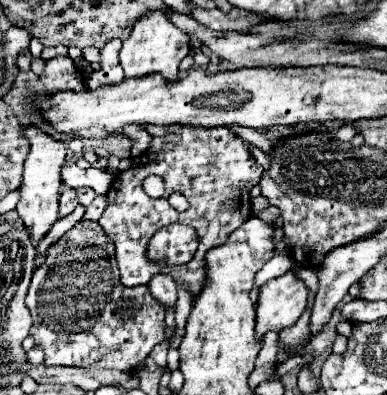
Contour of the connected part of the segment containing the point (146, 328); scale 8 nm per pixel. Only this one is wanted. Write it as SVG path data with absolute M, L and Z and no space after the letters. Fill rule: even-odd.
M80 226L76 228L70 228L56 244L52 244L48 248L48 254L46 254L46 262L34 270L34 276L32 276L32 284L28 288L28 296L26 296L26 306L32 314L32 328L30 328L30 334L34 336L36 344L42 346L44 354L46 354L46 364L48 366L80 366L80 368L98 368L98 370L104 370L104 368L118 368L122 372L134 372L140 362L144 362L150 354L150 350L164 342L164 306L152 298L152 294L148 292L146 286L136 286L136 288L128 288L128 286L120 286L120 274L118 274L118 266L116 266L116 258L114 256L104 256L104 254L80 254L80 248L78 248L78 260L76 260L76 246L80 246L82 242L78 242L78 236L80 236ZM60 264L66 266L68 272L60 274Z

